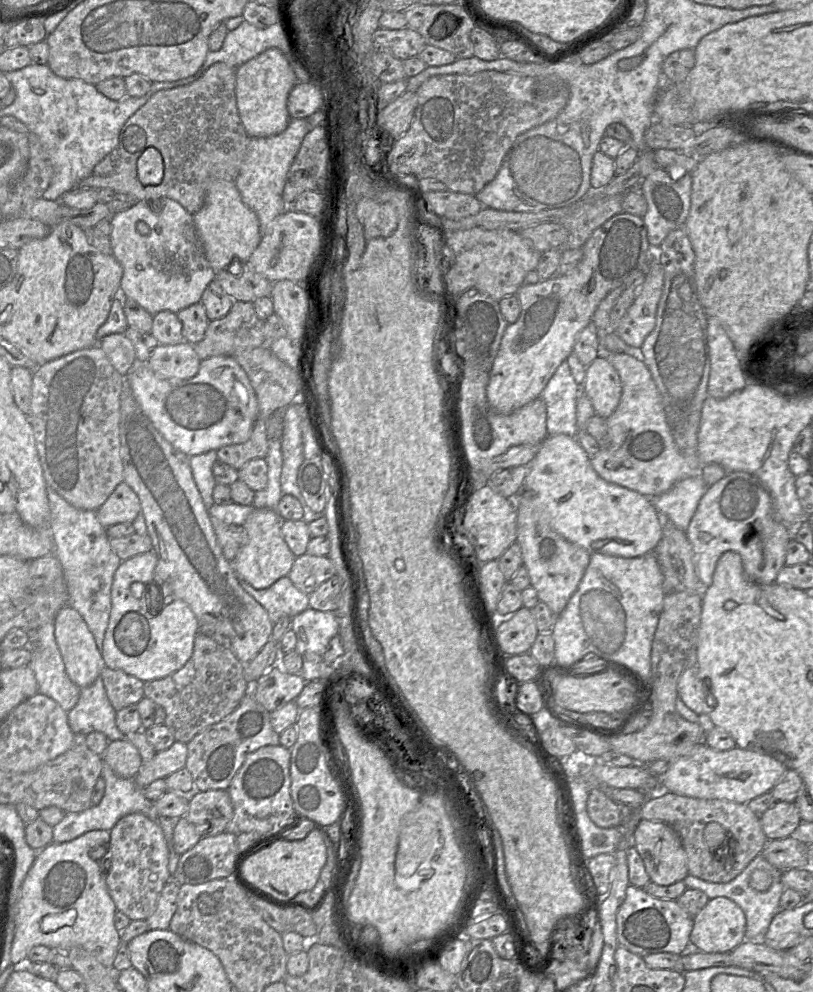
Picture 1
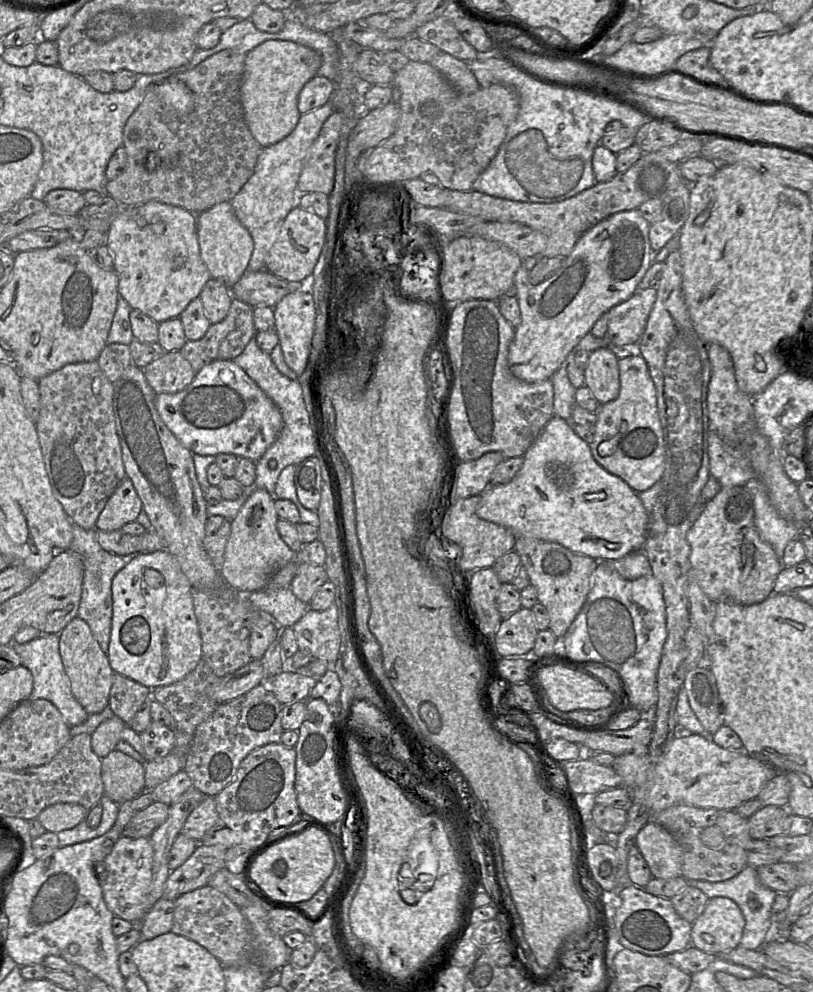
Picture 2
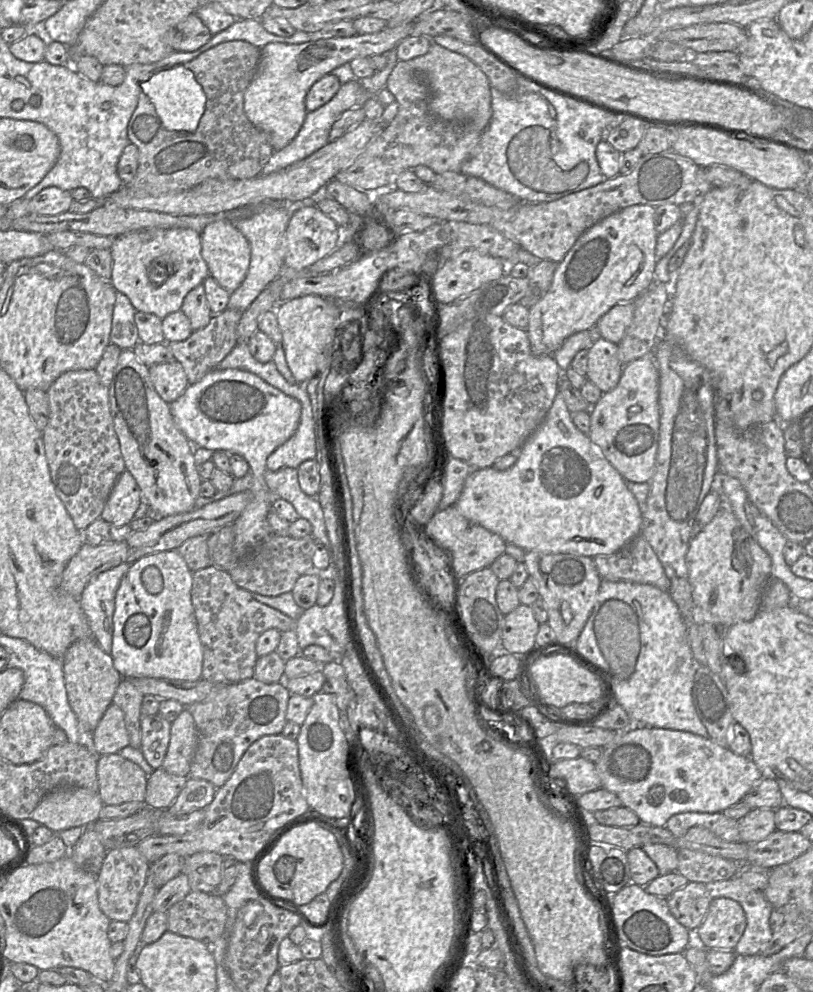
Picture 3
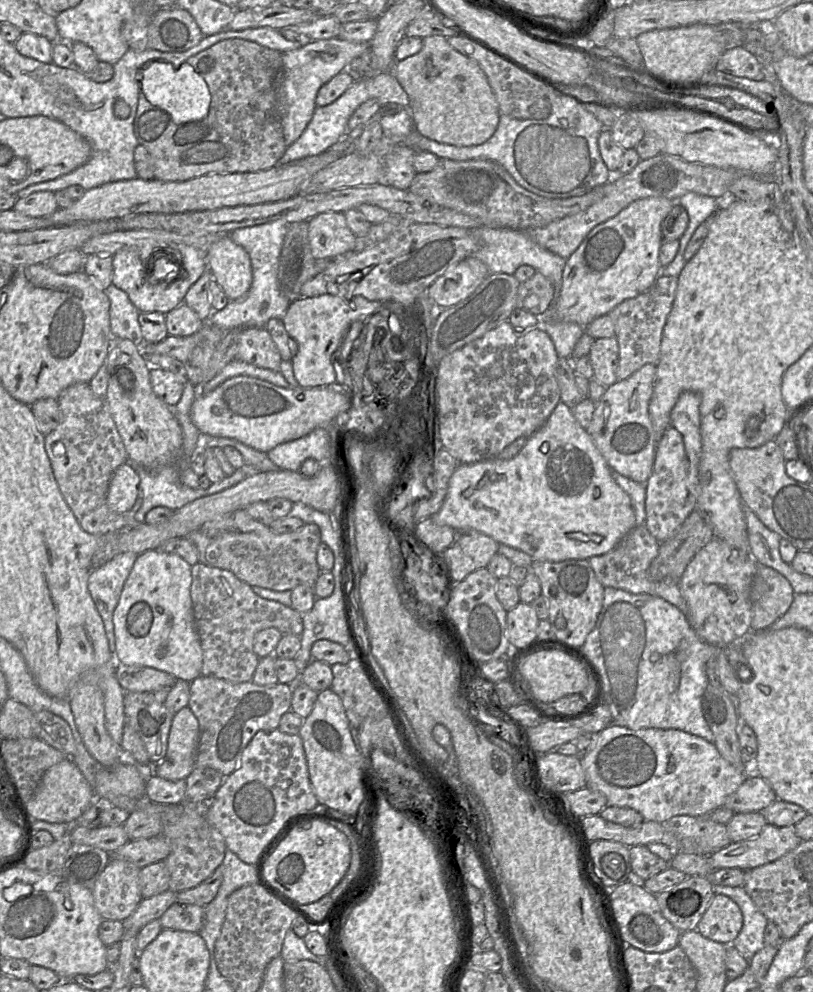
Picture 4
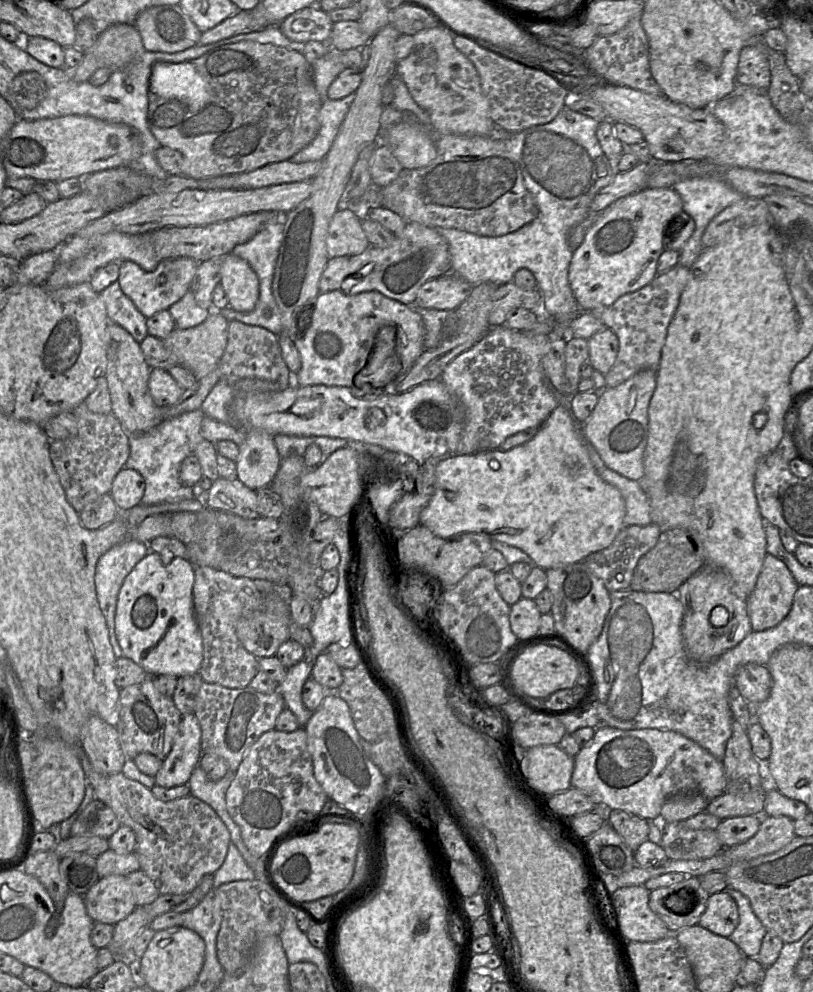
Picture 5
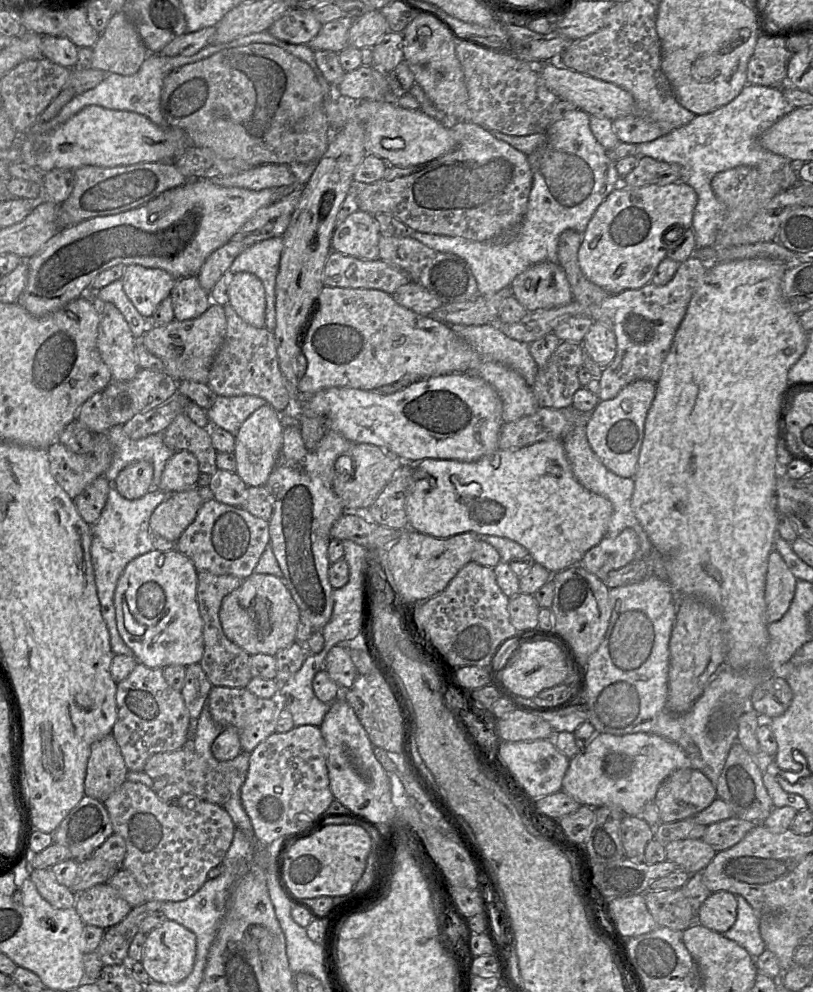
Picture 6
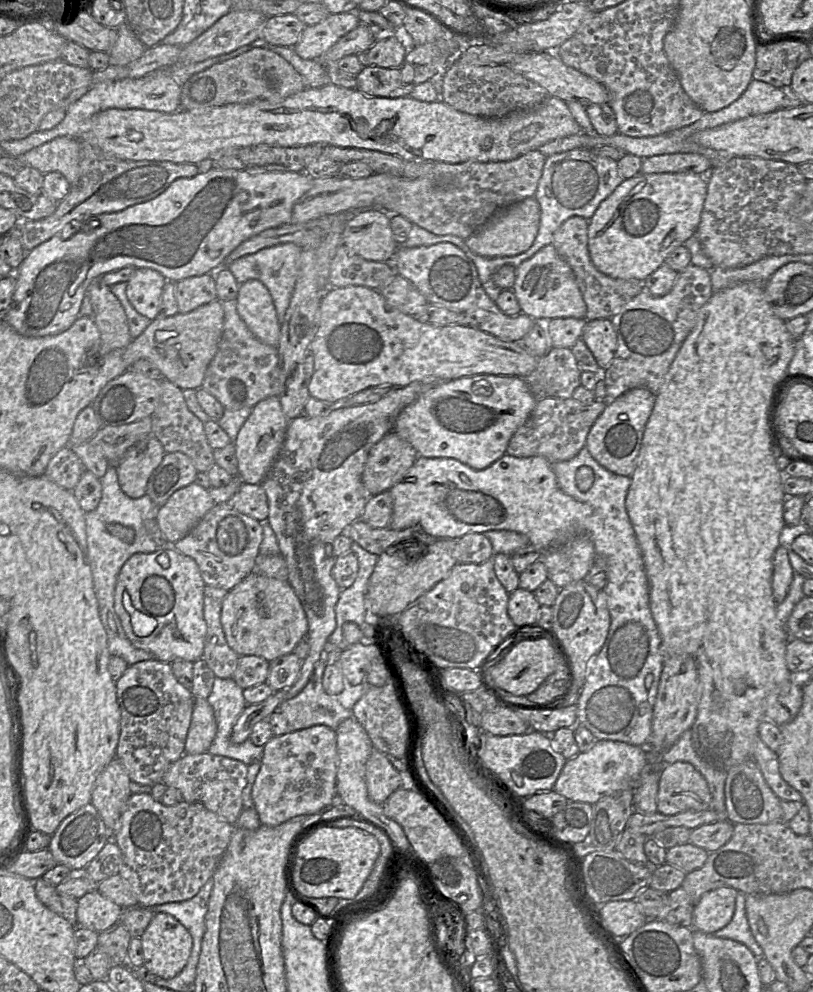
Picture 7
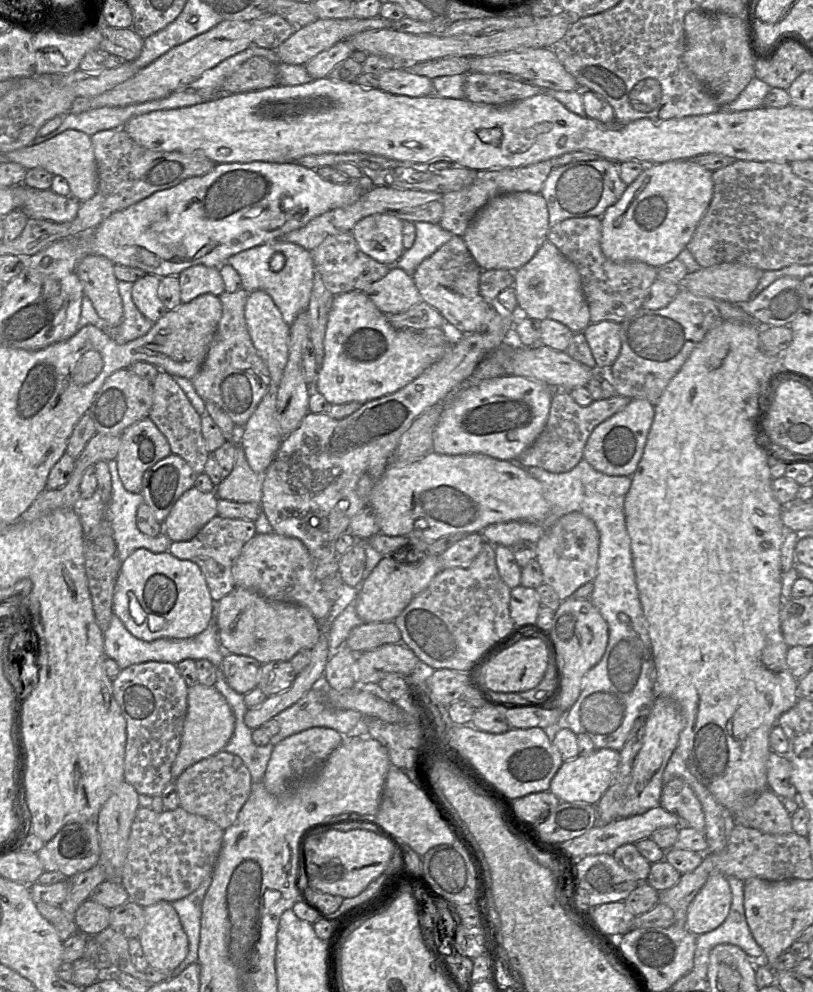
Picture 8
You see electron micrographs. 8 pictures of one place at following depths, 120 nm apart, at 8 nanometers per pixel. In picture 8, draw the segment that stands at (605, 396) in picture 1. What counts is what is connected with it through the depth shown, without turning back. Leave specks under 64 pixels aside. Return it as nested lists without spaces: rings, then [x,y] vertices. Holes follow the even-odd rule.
[[[602,320],[590,323],[584,332],[597,368],[607,370],[617,359],[621,349],[620,323]]]

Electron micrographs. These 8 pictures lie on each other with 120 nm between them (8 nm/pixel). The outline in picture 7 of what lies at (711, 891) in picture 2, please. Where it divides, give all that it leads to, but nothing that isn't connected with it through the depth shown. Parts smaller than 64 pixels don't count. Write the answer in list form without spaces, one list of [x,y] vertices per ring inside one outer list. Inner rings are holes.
[[[737,892],[735,911],[731,921],[713,933],[715,937],[731,939],[745,945],[756,958],[763,957],[763,950],[754,939],[746,916],[745,894]]]

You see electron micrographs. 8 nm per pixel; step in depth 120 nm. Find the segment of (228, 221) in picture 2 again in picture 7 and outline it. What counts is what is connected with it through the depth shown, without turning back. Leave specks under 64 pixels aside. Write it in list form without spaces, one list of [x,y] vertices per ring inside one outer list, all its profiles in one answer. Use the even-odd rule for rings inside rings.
[[[259,280],[240,284],[236,302],[238,314],[252,334],[261,342],[277,347],[281,322],[266,286]]]

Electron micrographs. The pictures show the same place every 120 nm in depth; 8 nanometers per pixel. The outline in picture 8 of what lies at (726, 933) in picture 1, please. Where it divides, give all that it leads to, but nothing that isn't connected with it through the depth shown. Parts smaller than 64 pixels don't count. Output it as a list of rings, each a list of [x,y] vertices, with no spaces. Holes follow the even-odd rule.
[[[722,874],[710,875],[688,906],[686,928],[696,936],[716,929],[727,918],[731,902],[727,878]]]

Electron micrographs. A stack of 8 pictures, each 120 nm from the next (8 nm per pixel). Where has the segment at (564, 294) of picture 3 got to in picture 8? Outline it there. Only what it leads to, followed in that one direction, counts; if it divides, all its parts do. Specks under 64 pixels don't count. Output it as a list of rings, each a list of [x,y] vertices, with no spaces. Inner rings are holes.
[[[691,159],[673,160],[661,164],[641,163],[644,165],[642,173],[627,186],[621,198],[601,217],[601,248],[605,256],[612,261],[640,261],[659,269],[677,258],[692,239],[713,197],[713,172]]]

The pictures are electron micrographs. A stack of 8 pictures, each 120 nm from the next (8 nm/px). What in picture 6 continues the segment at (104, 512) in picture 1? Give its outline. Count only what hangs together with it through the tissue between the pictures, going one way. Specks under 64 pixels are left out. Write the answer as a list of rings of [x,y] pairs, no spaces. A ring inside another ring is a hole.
[[[138,461],[120,471],[111,483],[124,498],[136,500],[153,487],[153,474],[153,466],[150,462]]]

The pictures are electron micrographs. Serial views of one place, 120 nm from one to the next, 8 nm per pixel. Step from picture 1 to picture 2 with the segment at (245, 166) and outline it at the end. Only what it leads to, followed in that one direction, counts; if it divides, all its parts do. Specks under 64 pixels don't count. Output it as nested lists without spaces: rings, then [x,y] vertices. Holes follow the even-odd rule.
[[[330,99],[322,107],[301,115],[296,127],[288,136],[262,149],[253,175],[232,199],[231,204],[237,219],[248,230],[254,242],[248,271],[265,269],[266,256],[277,241],[286,217],[294,207],[297,207],[297,199],[300,195],[297,183],[309,150],[317,139],[324,122],[334,112]]]

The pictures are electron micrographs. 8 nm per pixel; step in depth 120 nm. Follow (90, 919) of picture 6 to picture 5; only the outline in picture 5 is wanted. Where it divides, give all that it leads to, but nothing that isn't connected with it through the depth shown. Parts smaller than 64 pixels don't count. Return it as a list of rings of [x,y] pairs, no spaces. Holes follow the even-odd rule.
[[[124,875],[99,878],[83,899],[87,913],[95,923],[115,925],[136,908],[131,885]]]

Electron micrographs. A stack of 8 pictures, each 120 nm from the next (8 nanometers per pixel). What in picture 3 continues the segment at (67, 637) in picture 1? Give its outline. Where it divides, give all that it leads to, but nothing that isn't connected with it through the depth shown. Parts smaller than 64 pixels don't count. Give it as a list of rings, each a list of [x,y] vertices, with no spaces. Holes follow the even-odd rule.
[[[93,637],[74,642],[62,658],[64,681],[69,704],[79,721],[93,732],[123,679],[115,669],[110,654],[103,651]]]

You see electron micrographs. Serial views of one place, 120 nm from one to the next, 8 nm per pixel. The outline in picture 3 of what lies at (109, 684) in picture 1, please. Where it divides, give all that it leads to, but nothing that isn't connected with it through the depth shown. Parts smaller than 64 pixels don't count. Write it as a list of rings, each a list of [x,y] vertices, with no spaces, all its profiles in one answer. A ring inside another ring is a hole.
[[[123,678],[113,696],[112,703],[121,708],[130,737],[130,746],[141,746],[141,705],[144,695],[133,685],[131,679]]]

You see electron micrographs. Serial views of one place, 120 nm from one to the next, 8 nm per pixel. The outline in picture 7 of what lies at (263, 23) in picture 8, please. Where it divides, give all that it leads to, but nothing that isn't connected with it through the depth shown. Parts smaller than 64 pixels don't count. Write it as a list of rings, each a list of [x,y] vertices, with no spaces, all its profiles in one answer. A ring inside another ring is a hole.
[[[295,14],[268,17],[261,38],[272,45],[294,47],[305,28]]]

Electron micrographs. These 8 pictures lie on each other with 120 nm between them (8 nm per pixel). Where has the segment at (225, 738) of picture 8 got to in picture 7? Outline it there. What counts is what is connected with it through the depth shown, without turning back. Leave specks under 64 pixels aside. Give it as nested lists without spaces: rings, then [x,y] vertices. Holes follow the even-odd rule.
[[[194,698],[194,707],[186,743],[186,754],[207,752],[217,731],[214,711],[207,699]]]

